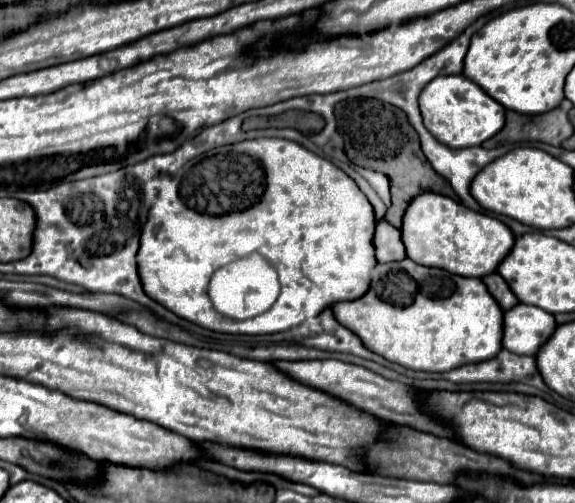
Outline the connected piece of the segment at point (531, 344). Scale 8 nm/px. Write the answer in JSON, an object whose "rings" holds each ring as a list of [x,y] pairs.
{"rings":[[[518,303],[504,311],[502,347],[514,351],[516,355],[536,355],[536,351],[554,333],[554,329],[556,321],[552,315],[540,311],[538,307]]]}

